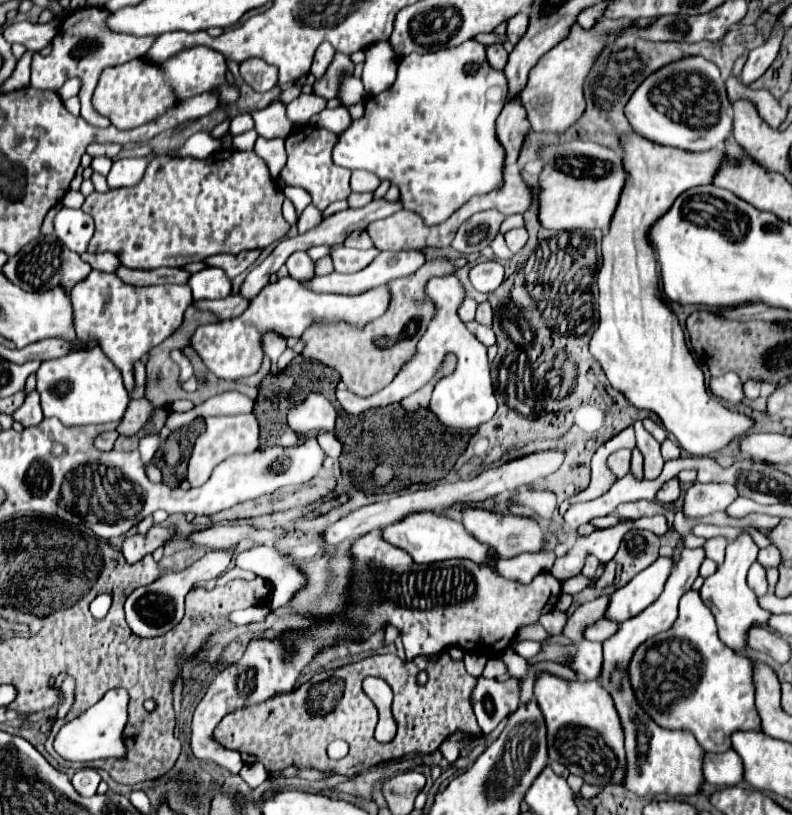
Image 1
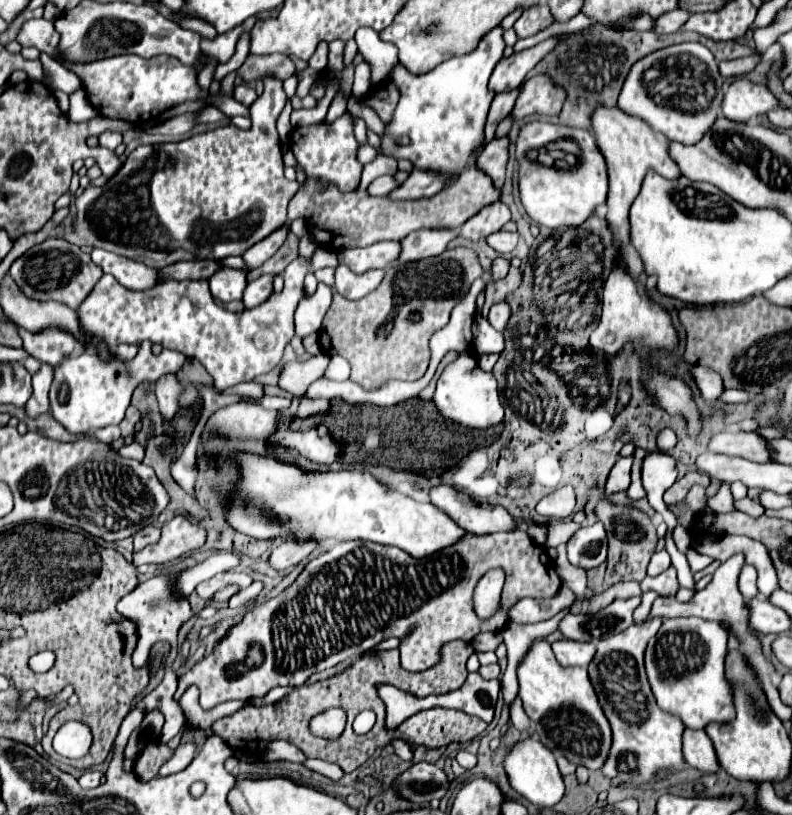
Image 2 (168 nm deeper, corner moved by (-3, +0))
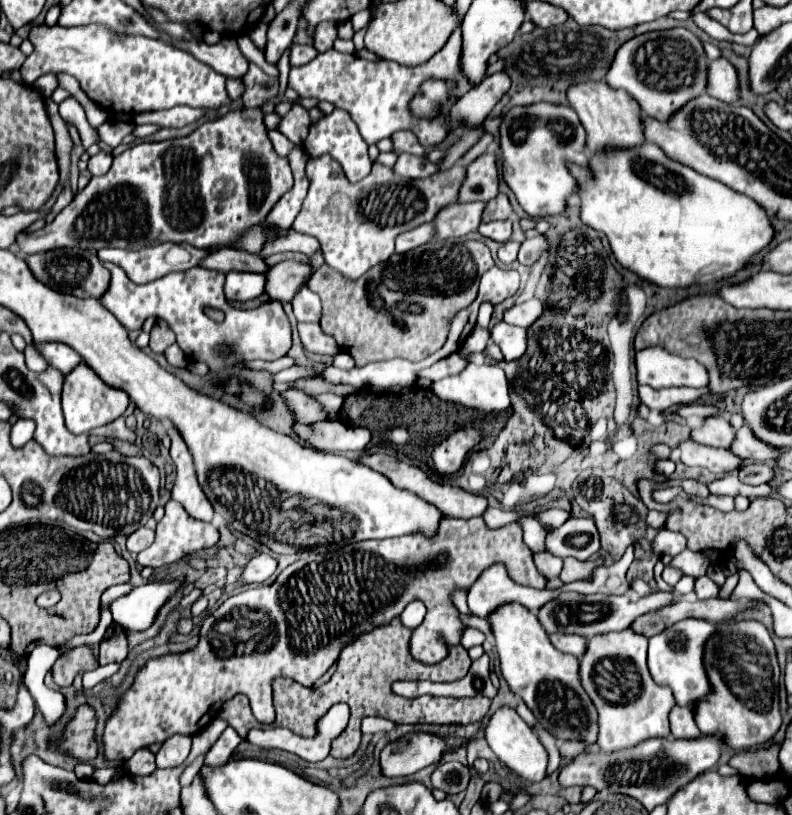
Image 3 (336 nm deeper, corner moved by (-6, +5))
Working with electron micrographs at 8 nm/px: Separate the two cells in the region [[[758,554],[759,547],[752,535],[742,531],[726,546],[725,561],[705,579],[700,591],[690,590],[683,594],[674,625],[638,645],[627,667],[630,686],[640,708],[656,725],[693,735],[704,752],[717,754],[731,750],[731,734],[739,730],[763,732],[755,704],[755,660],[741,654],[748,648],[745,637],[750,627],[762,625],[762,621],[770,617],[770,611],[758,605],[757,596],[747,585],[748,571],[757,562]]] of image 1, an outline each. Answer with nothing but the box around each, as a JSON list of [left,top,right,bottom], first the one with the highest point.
[[699,531,770,652],[627,591,763,752]]

